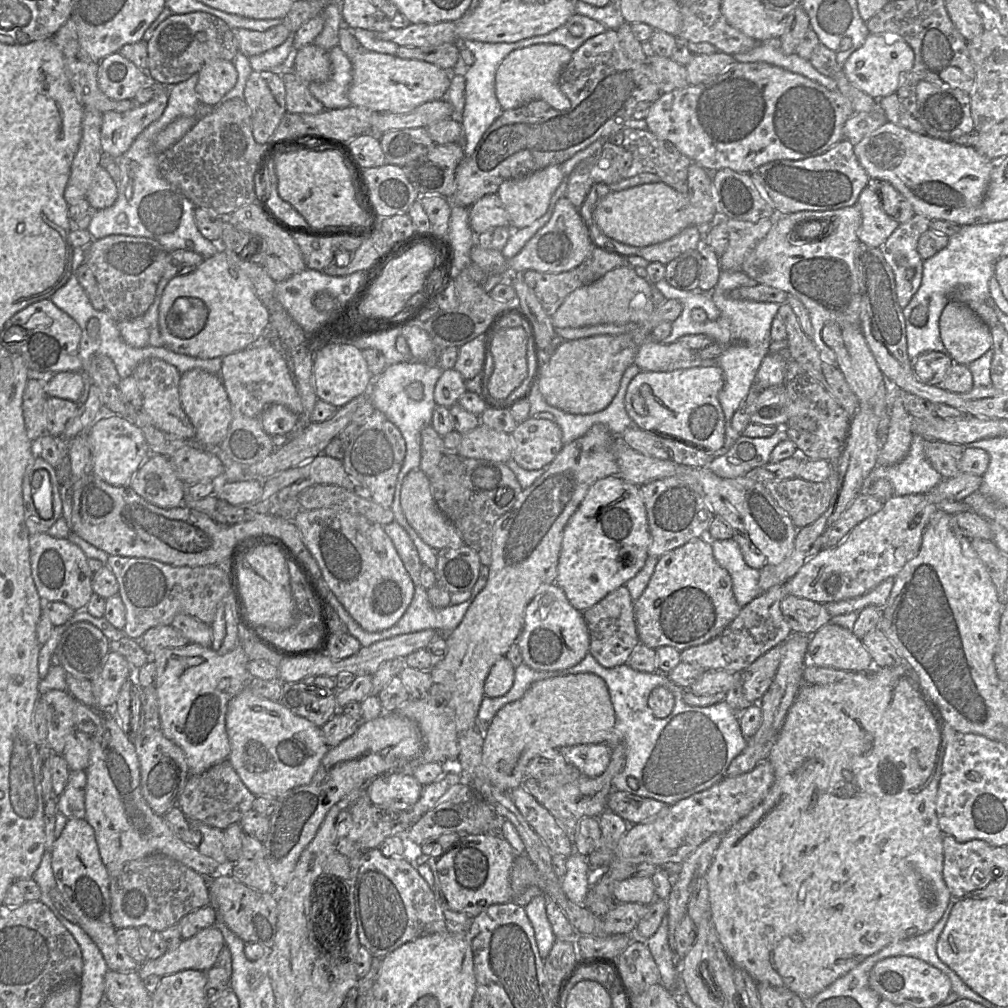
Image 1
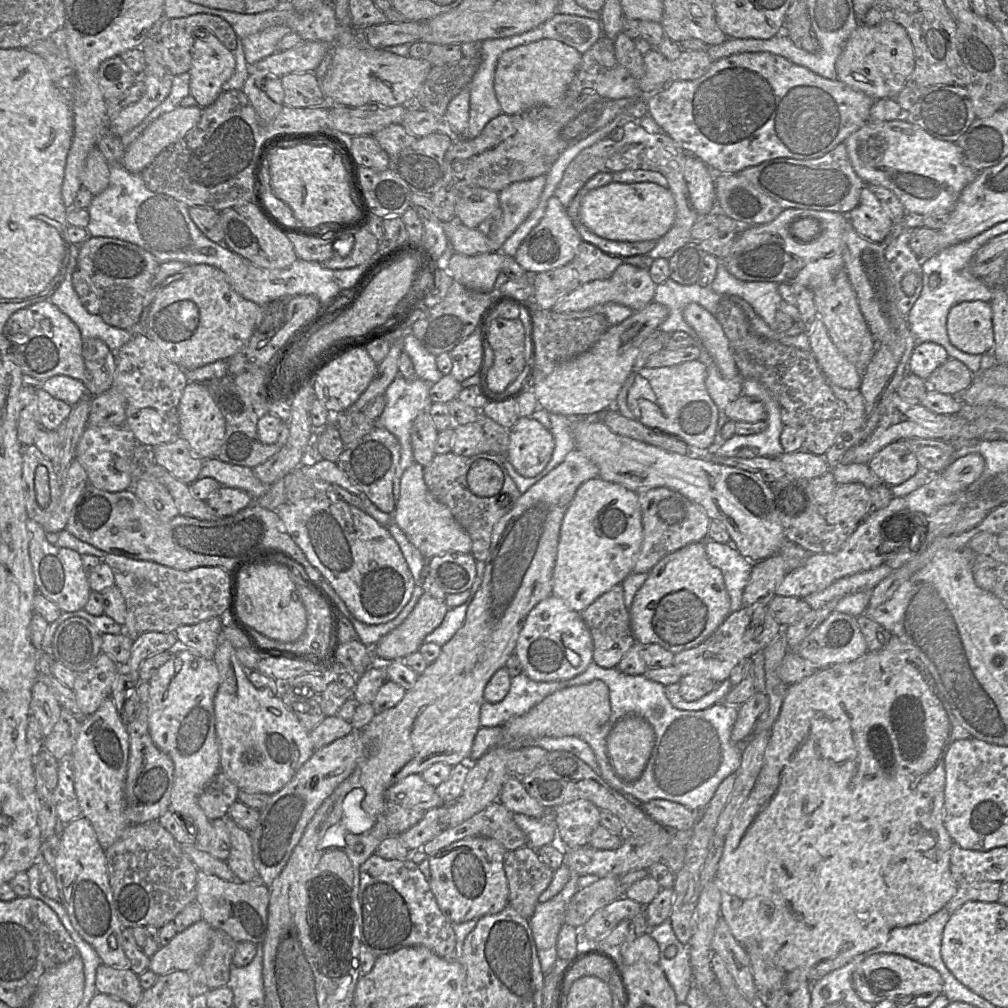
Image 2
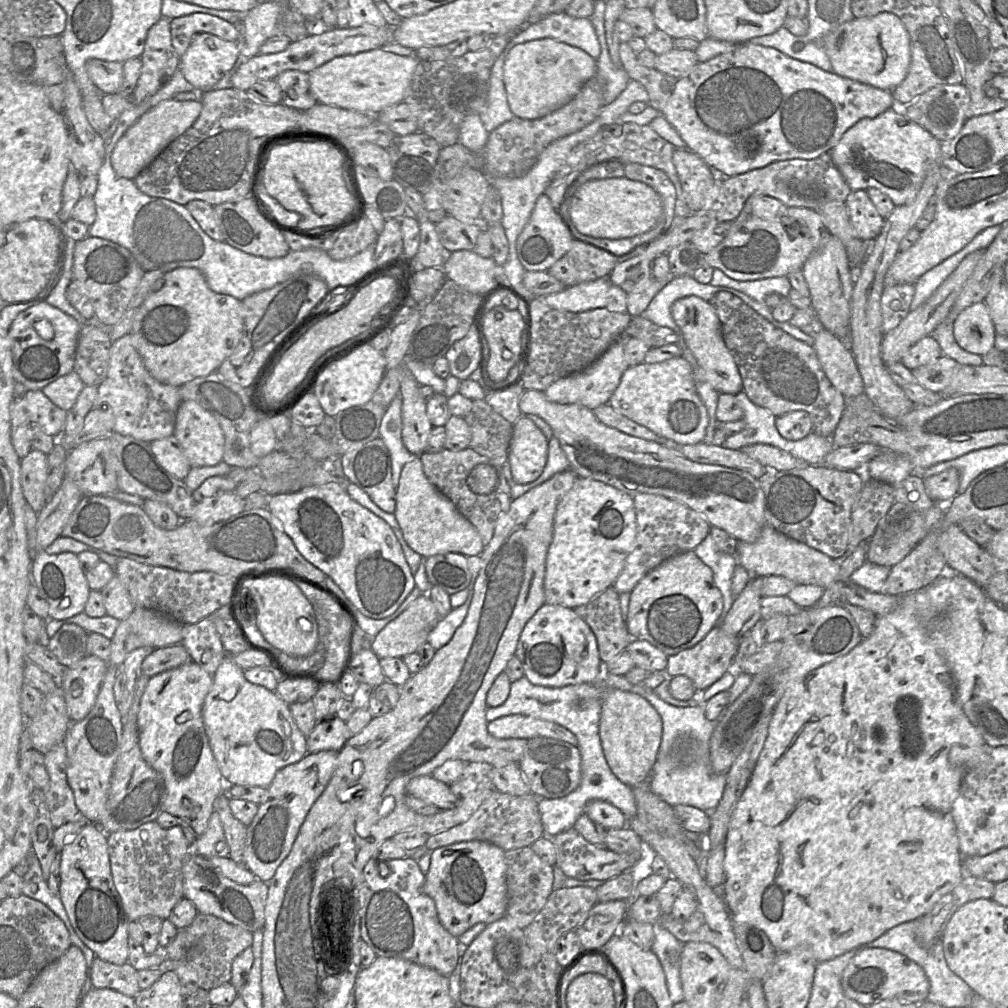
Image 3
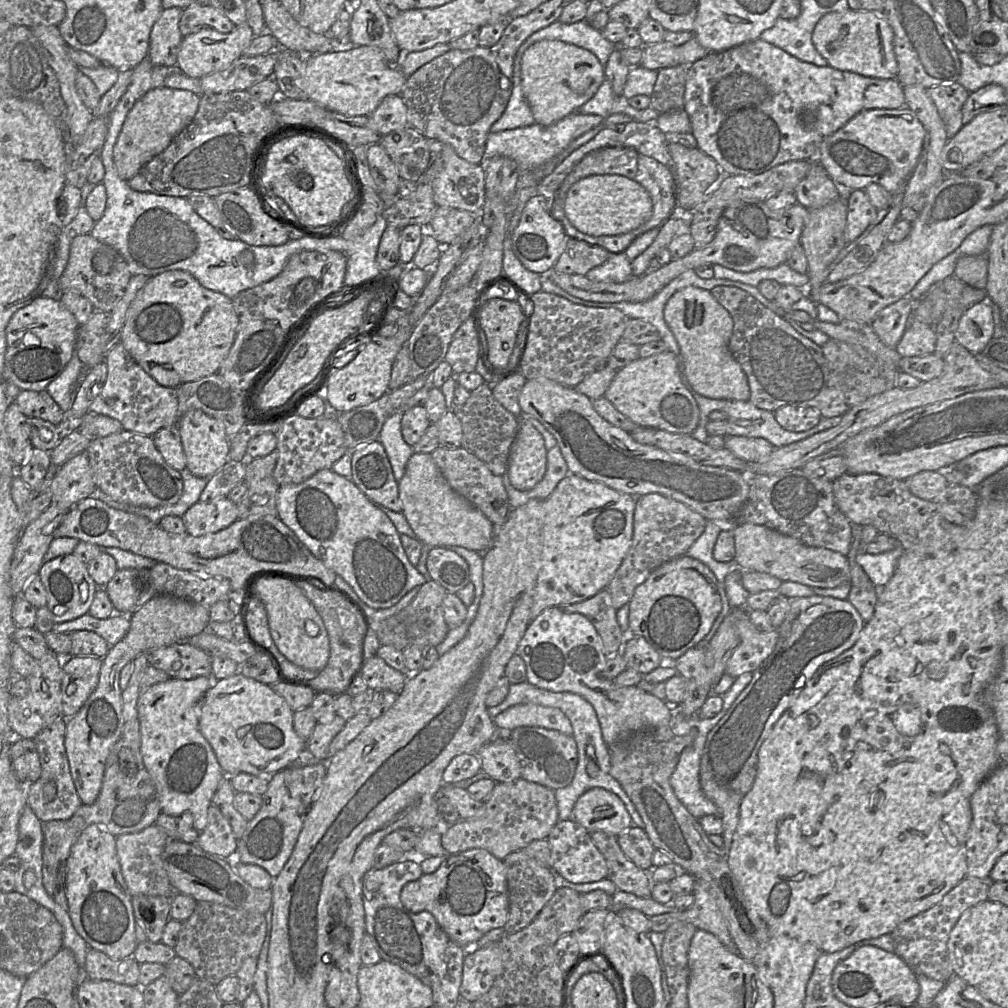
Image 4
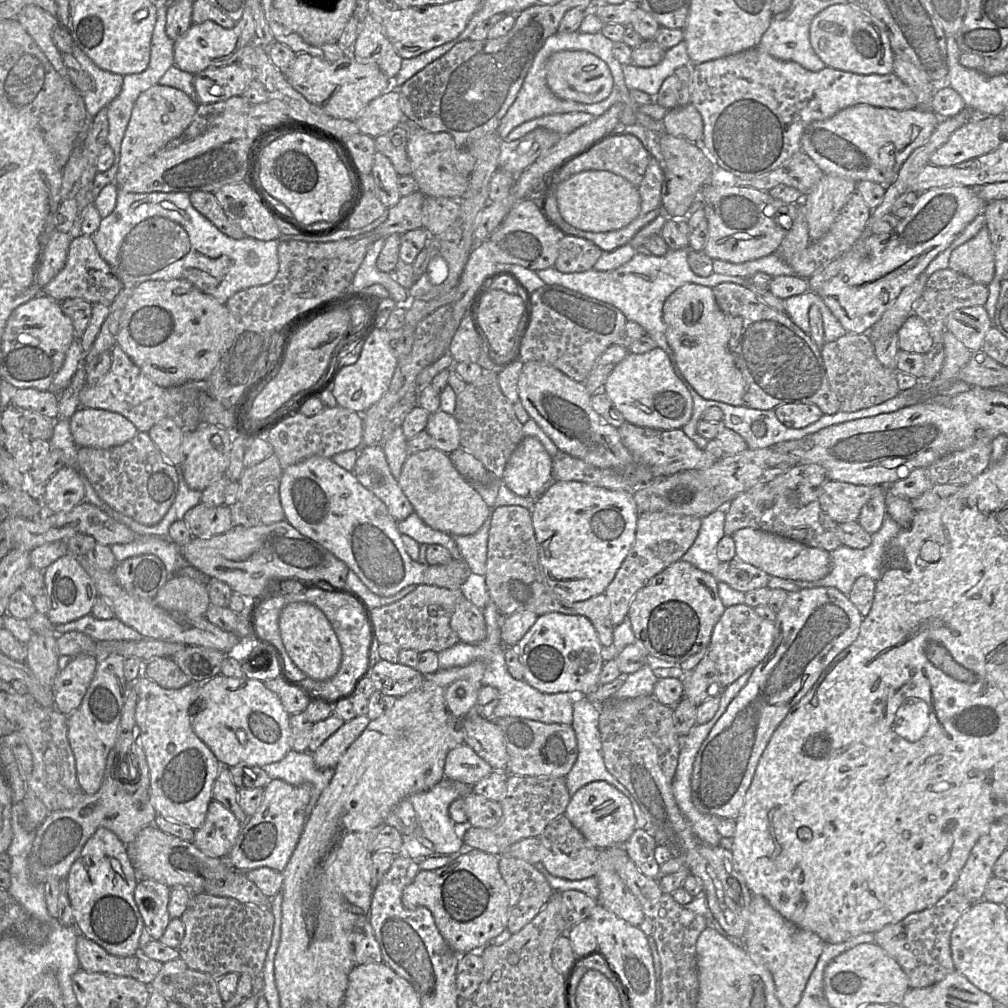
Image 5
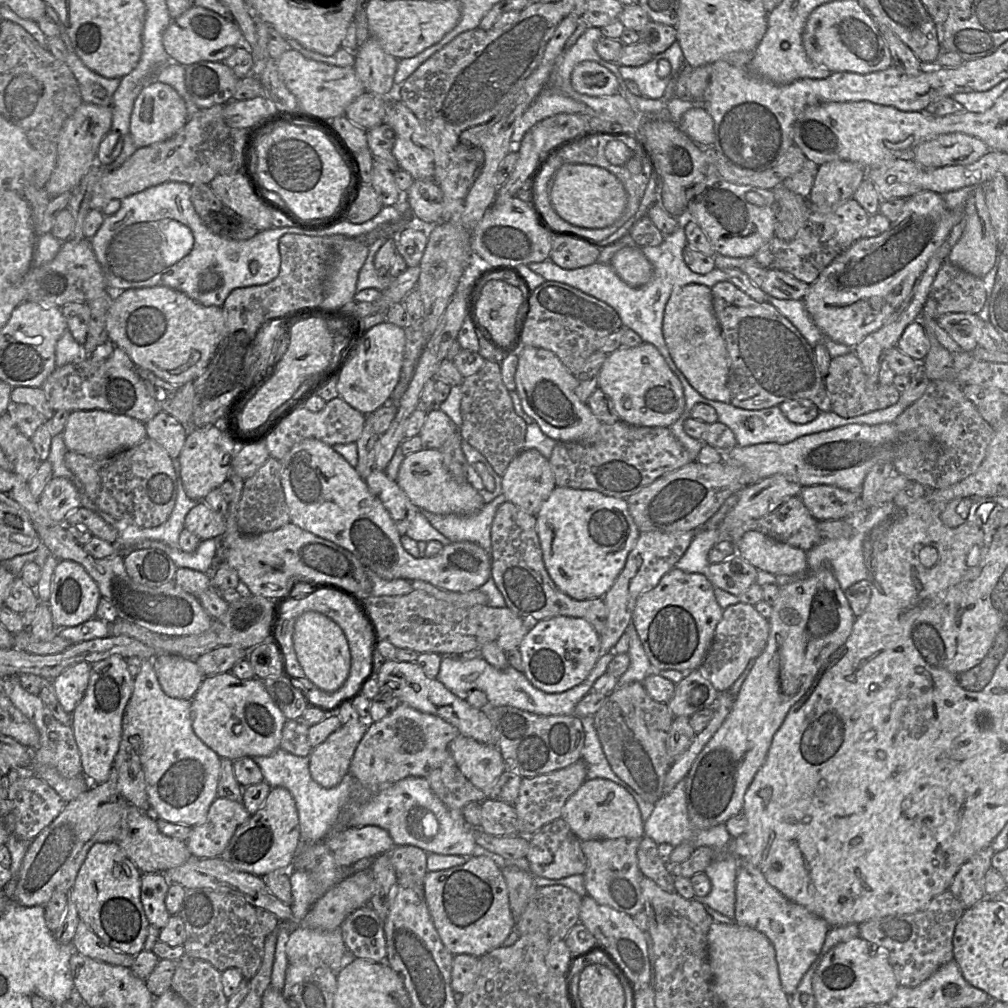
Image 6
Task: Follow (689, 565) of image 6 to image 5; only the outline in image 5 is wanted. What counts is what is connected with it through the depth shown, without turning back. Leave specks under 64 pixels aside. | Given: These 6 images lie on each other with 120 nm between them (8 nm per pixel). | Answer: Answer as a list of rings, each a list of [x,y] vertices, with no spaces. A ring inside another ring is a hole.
[[[725,508],[717,509],[703,517],[694,543],[681,559],[714,576],[721,563],[717,558],[716,549],[718,542],[725,535],[725,517]]]

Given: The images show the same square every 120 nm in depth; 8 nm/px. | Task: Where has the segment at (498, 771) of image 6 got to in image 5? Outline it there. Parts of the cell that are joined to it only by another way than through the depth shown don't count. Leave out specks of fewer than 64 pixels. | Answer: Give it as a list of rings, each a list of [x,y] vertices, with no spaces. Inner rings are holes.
[[[465,743],[451,749],[445,760],[445,778],[449,781],[465,783],[466,785],[471,786],[471,788],[474,784],[492,772],[492,767]]]

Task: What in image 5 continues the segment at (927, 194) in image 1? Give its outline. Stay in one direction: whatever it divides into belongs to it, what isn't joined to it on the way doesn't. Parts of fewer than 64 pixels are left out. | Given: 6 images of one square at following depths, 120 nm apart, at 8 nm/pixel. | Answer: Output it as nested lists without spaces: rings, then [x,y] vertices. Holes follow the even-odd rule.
[[[858,104],[844,108],[831,118],[814,121],[804,130],[801,150],[824,174],[855,181],[892,183],[911,153],[931,136],[941,118],[931,110],[897,110]]]

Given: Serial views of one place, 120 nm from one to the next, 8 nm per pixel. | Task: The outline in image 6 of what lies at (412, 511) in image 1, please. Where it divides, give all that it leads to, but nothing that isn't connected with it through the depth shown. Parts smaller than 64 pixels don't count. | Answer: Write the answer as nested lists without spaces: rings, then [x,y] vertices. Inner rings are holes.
[[[424,448],[405,456],[396,479],[399,487],[420,510],[435,514],[469,516],[480,511],[485,502],[468,483],[457,482],[445,468],[440,450]]]

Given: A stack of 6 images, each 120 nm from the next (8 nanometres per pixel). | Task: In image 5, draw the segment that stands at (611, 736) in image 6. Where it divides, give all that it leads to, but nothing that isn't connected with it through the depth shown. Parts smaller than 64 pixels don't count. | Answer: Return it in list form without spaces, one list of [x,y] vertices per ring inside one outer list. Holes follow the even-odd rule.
[[[652,695],[628,699],[610,699],[599,705],[599,732],[604,763],[613,775],[634,797],[648,820],[647,832],[657,846],[667,848],[672,857],[682,861],[690,874],[697,877],[703,886],[708,906],[721,928],[730,936],[742,937],[750,917],[751,891],[739,871],[730,850],[710,846],[695,835],[688,819],[679,809],[673,795],[673,778],[680,754],[679,736],[673,720],[673,707],[659,703]]]

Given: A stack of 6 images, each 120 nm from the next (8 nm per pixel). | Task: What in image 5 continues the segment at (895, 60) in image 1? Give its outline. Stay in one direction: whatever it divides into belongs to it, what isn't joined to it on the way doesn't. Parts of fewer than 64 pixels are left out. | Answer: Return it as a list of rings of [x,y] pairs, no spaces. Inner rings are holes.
[[[849,3],[819,12],[811,22],[809,39],[816,55],[830,68],[862,75],[893,73],[895,56],[884,25]]]

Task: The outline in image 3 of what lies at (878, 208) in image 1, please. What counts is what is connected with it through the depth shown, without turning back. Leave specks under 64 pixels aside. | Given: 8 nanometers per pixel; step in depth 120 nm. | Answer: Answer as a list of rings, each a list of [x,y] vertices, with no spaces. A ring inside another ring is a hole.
[[[864,189],[852,190],[846,201],[850,222],[862,240],[874,240],[881,232],[885,219]]]

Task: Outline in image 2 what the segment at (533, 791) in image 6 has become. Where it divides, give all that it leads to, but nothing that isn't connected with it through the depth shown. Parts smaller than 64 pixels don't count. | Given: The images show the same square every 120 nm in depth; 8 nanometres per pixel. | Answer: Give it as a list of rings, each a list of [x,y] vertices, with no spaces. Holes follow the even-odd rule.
[[[499,800],[495,801],[462,823],[443,830],[438,835],[424,843],[421,850],[428,856],[432,852],[448,846],[457,840],[474,836],[492,838],[501,843],[508,851],[521,848],[527,845],[528,840],[525,833],[514,821],[513,816],[514,813],[506,808]]]

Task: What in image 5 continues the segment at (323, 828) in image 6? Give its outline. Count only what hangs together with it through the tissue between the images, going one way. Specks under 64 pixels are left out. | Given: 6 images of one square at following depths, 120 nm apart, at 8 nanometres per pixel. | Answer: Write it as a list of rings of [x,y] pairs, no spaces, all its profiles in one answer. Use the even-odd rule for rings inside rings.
[[[292,749],[282,760],[262,768],[270,780],[281,779],[293,785],[309,785],[312,808],[334,776],[333,768],[318,769],[310,752],[296,752]]]

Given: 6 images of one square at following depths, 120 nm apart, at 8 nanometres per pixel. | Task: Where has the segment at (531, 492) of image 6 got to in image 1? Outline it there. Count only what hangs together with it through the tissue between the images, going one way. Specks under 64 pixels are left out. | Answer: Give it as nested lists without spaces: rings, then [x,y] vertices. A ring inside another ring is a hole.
[[[528,417],[511,434],[514,441],[512,459],[525,470],[549,466],[564,446],[562,431],[555,420]]]

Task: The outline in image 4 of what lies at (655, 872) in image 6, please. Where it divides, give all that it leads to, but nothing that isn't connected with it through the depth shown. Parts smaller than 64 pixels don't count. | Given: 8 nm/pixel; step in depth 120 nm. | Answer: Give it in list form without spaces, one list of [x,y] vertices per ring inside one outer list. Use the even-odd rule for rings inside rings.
[[[631,826],[617,836],[617,841],[628,859],[640,869],[646,871],[652,866],[652,855],[656,850],[643,828]]]

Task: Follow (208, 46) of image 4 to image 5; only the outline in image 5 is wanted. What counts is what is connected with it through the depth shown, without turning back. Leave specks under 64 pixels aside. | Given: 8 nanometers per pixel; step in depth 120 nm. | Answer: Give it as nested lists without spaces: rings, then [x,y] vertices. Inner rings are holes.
[[[245,3],[242,17],[231,29],[223,28],[211,20],[192,23],[189,29],[173,44],[175,65],[193,75],[209,68],[222,67],[236,62],[239,52],[255,38],[255,23],[250,7]]]

